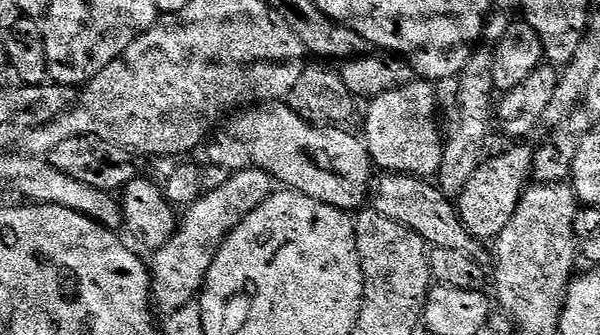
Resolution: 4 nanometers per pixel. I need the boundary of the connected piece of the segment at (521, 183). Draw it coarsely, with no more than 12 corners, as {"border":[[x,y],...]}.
{"border":[[535,146],[485,158],[456,206],[474,238],[492,241],[521,199]]}

